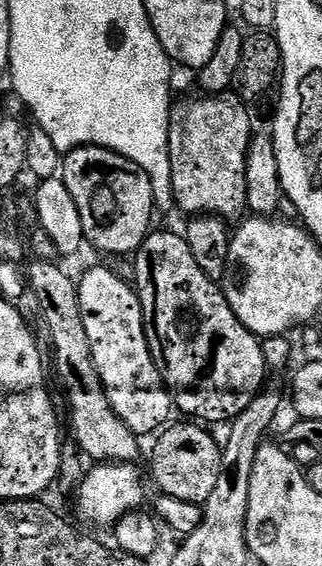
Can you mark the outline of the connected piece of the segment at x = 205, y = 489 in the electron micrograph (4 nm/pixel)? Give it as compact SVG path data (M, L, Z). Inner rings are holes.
M169 424L155 438L157 441L152 449L152 477L163 496L203 507L217 484L222 445L204 430L207 428L203 424L184 424L188 425Z

